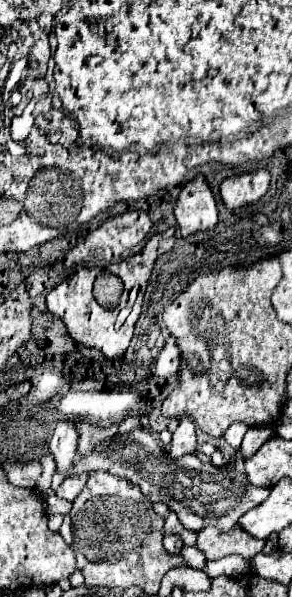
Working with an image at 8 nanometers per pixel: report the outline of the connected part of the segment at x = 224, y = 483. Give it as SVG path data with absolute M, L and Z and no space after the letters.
M146 430L116 434L114 438L100 442L96 452L90 456L76 456L74 474L90 474L96 470L106 470L134 482L152 502L164 502L172 512L176 512L184 528L192 532L208 526L228 532L244 512L264 502L270 494L270 488L250 486L242 472L228 470L224 466L216 468L212 464L202 464L196 454L186 454L182 460L170 458L160 442Z

